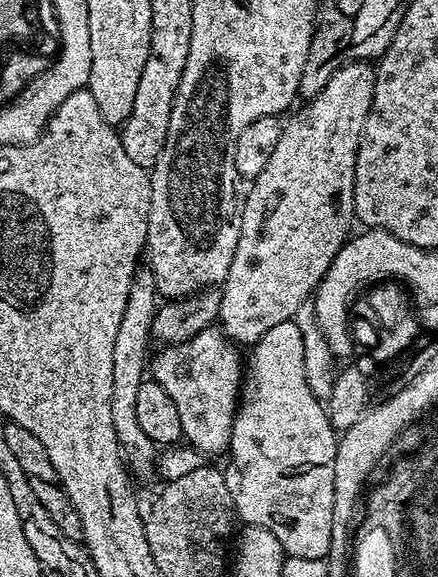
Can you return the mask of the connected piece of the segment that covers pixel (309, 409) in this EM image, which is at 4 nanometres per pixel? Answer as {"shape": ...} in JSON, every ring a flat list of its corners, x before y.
{"shape":[[289,320,282,324,274,324,270,332,262,335,251,347,252,355,247,355,246,365,242,370,242,389,236,408,236,419,232,421,232,445,228,466,224,470,226,488,232,497,232,508,237,519,241,518,241,523,258,528,268,529,277,537,279,544,284,549,285,555,290,558,305,558,314,560,315,558,327,559,333,549,332,537,332,511,334,510,334,456,336,455,336,443,338,441,337,431,332,428,332,420,326,409,325,403,310,392,310,384,306,380,306,354,307,349,303,342,302,332,299,330,295,320]]}

